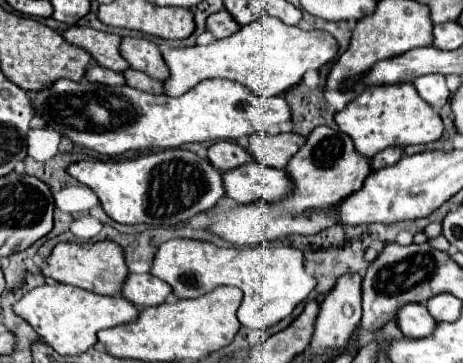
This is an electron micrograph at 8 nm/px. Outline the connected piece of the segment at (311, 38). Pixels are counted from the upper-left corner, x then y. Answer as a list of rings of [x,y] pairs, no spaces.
[[[259,18],[247,26],[241,26],[239,32],[231,34],[229,38],[217,40],[209,46],[189,46],[189,48],[175,48],[175,50],[165,50],[163,58],[171,70],[169,80],[165,80],[165,94],[169,96],[181,96],[185,90],[191,90],[197,82],[205,78],[225,78],[225,80],[235,80],[241,82],[243,86],[251,88],[255,94],[261,96],[279,96],[287,92],[289,88],[297,86],[307,70],[319,70],[327,62],[331,62],[337,56],[339,44],[337,40],[323,30],[301,30],[299,26],[287,26],[279,18]]]

